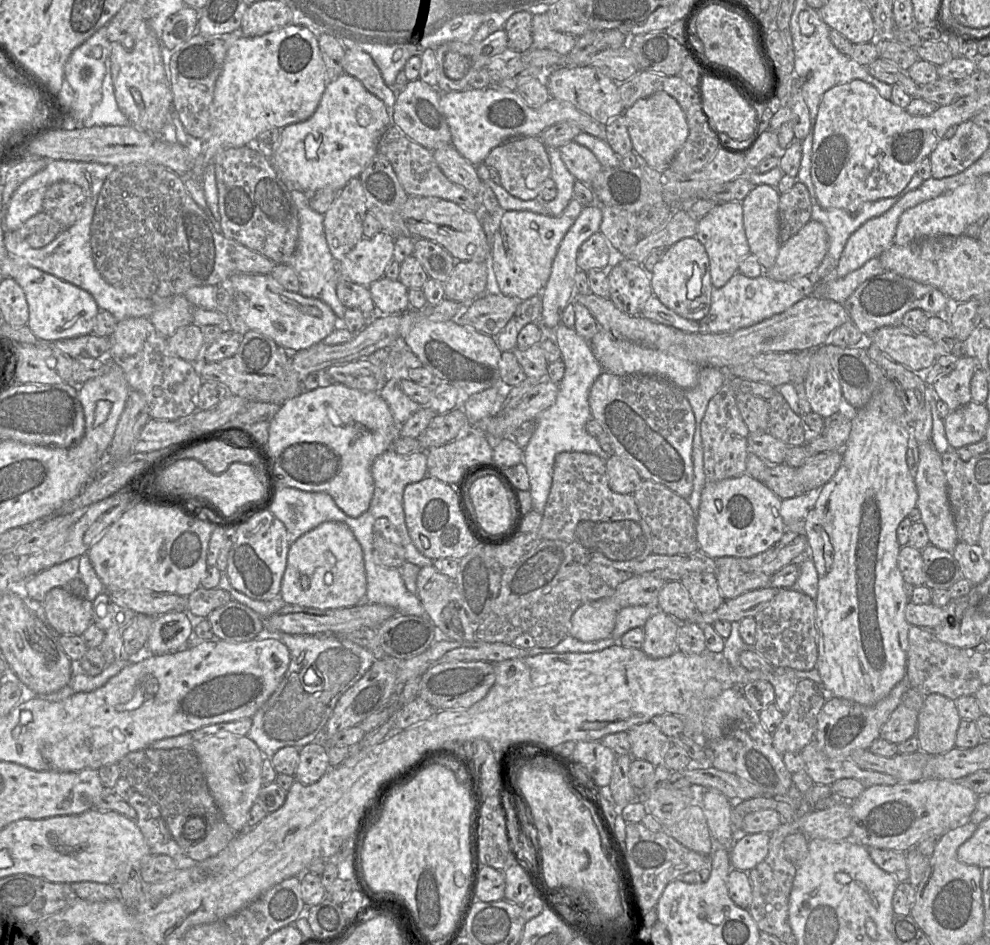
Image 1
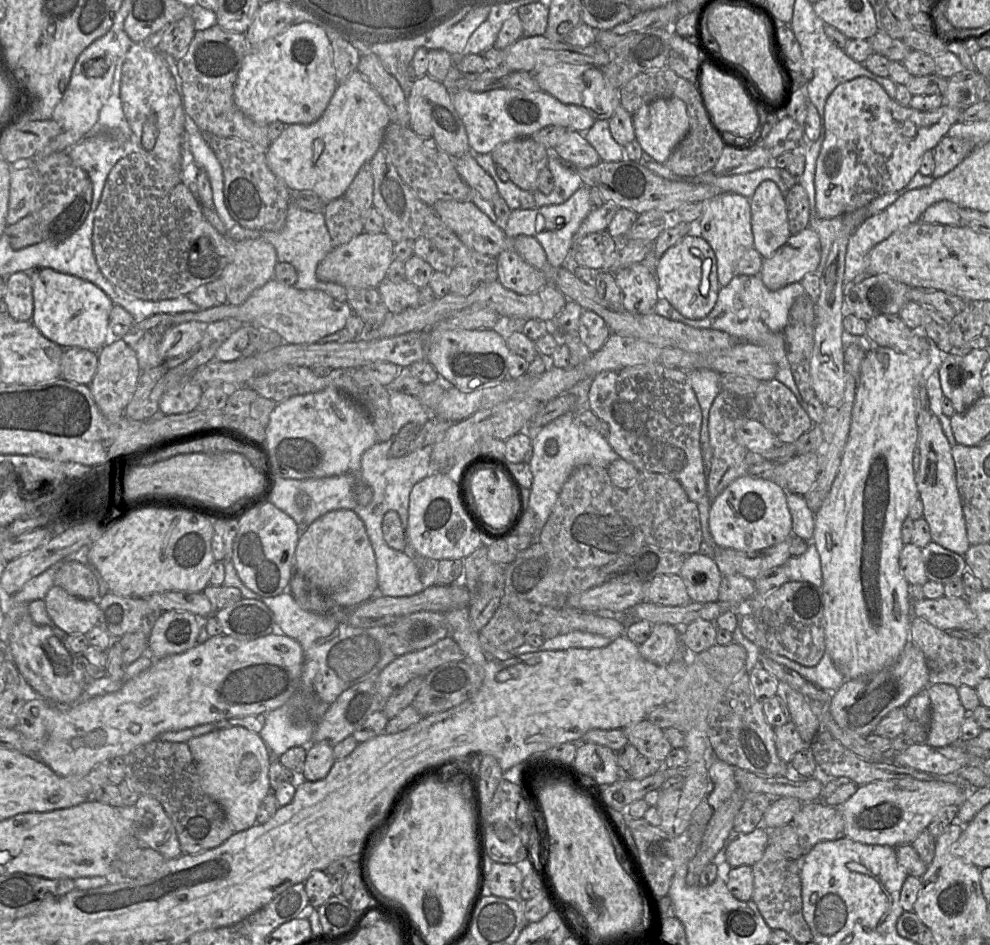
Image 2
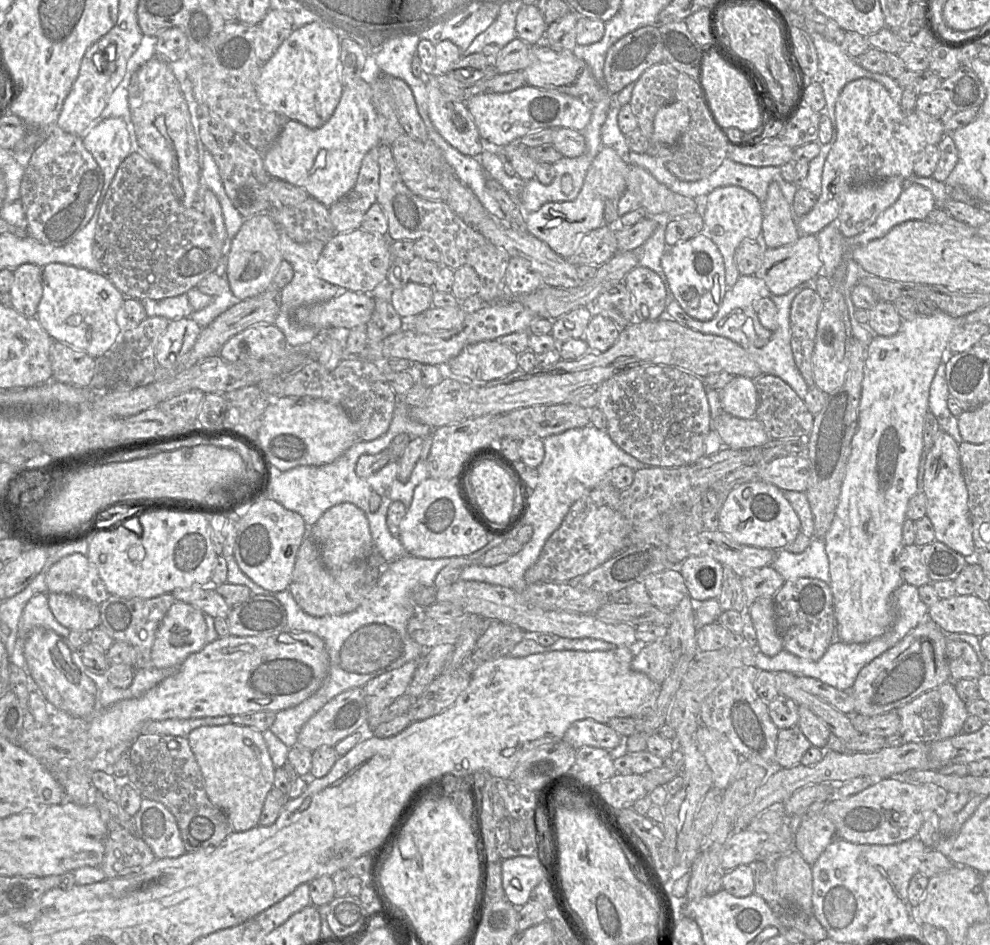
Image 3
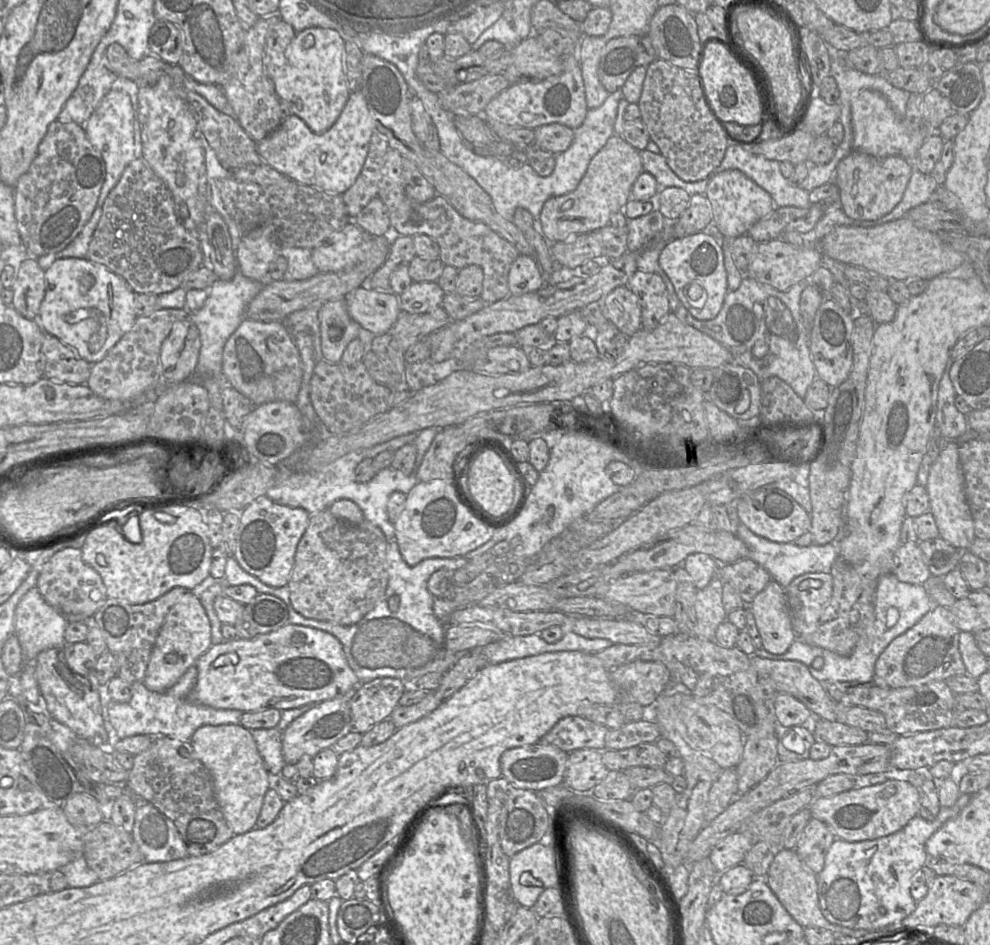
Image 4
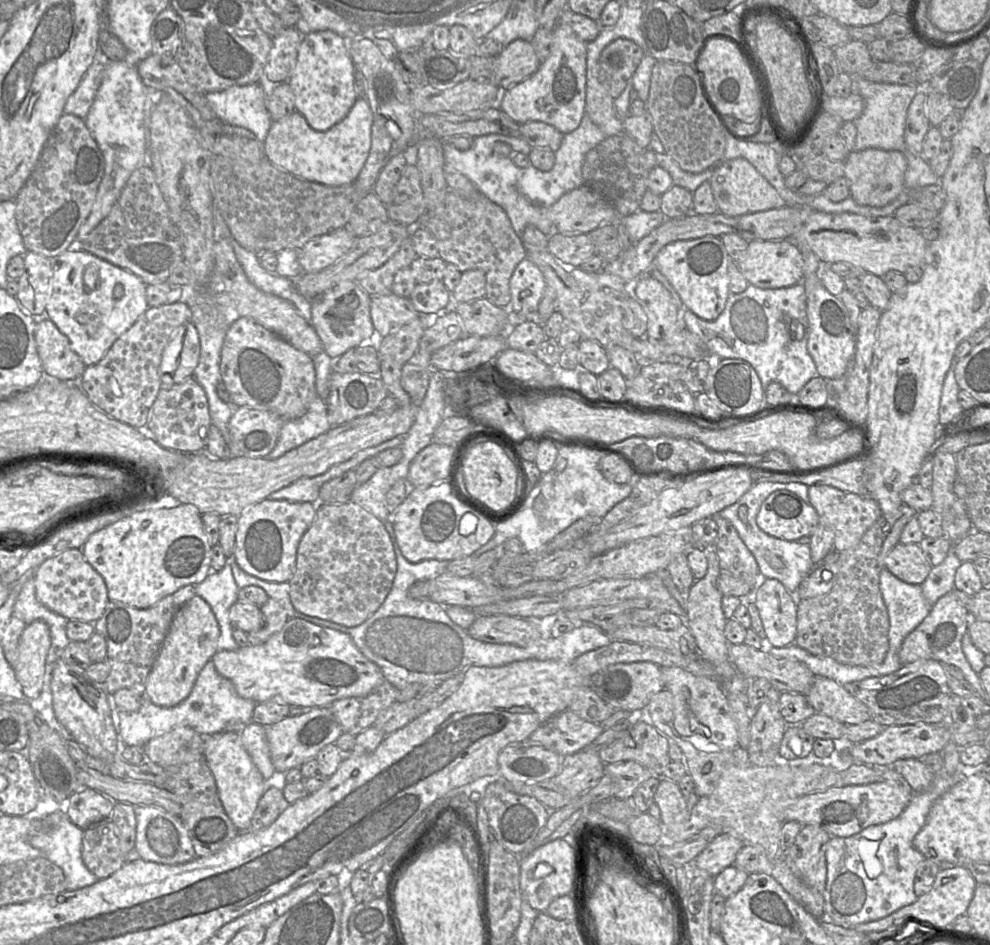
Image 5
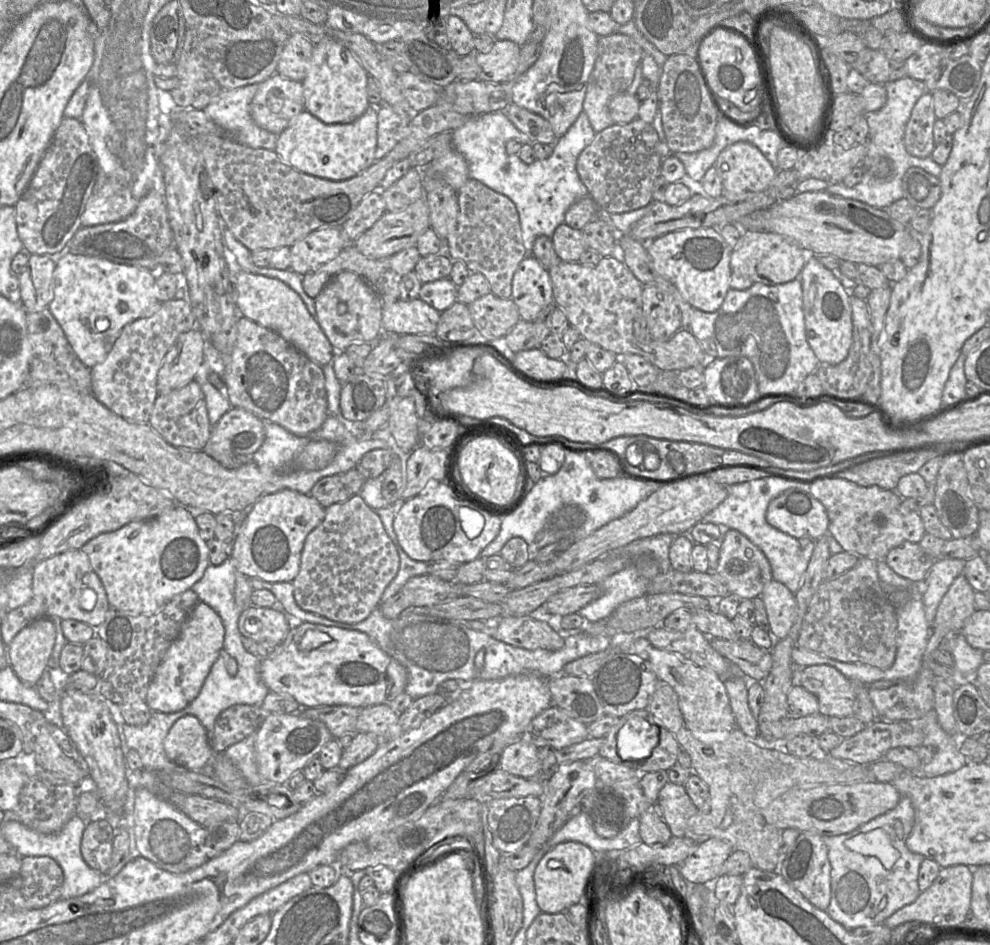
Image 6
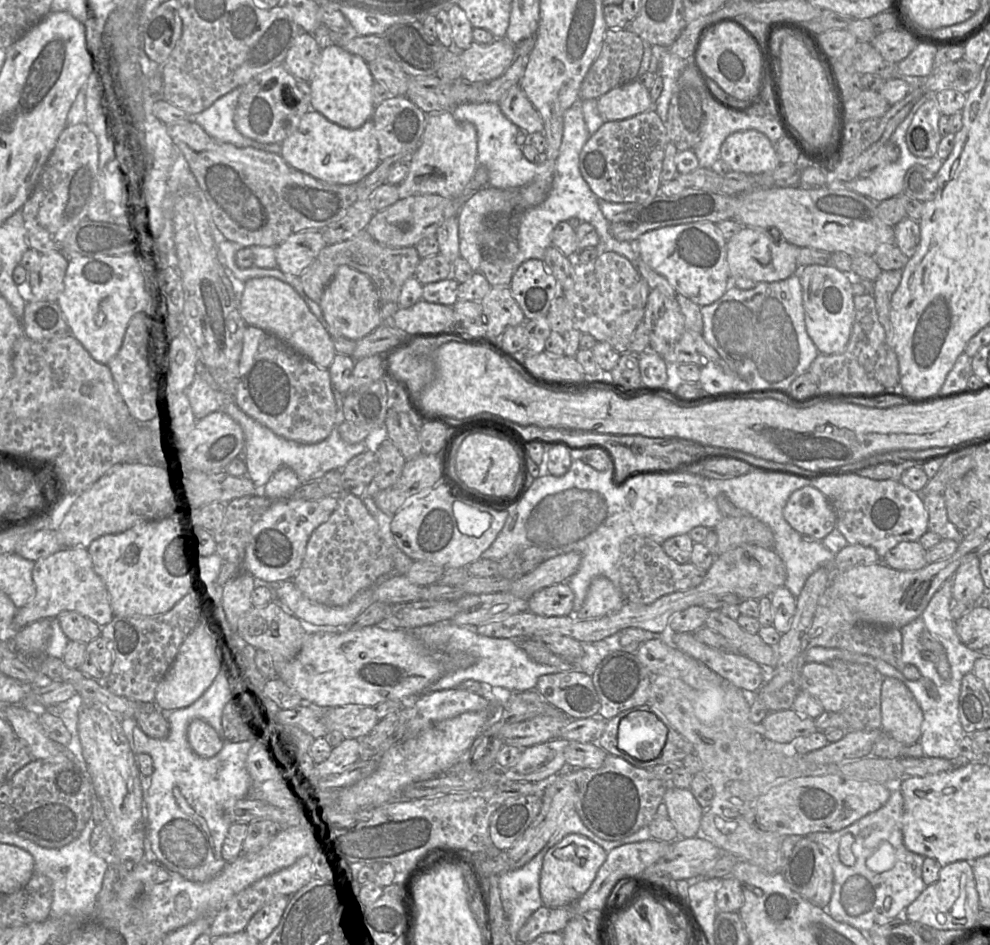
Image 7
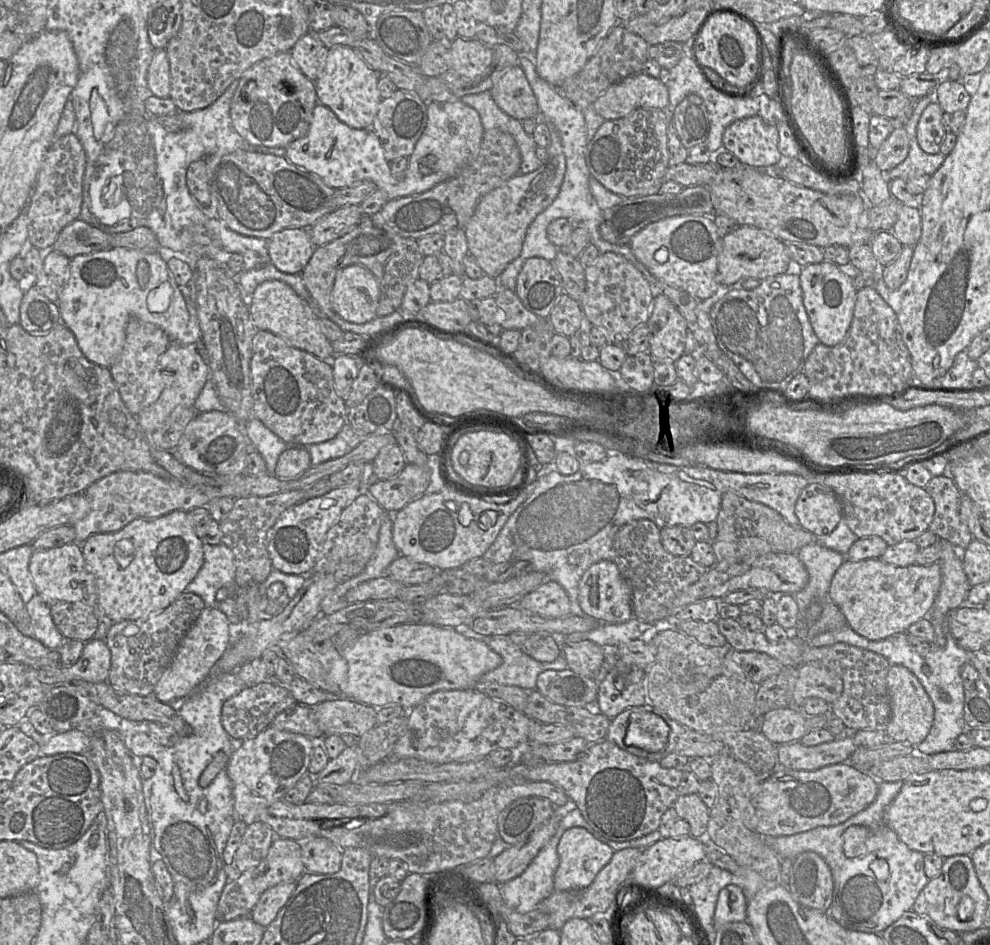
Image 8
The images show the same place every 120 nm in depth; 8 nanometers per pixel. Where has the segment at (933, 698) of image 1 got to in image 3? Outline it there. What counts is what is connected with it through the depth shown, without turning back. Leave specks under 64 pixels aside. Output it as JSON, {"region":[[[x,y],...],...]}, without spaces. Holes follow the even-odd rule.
{"region":[[[954,682],[943,683],[938,691],[942,702],[942,717],[937,740],[944,740],[962,733],[964,722],[969,713],[966,705],[957,694]]]}

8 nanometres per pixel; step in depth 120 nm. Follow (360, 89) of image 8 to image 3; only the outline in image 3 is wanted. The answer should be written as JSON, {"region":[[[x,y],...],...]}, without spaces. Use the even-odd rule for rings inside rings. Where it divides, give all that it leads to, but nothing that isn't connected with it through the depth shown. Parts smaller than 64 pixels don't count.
{"region":[[[317,23],[295,29],[275,54],[262,63],[256,82],[260,102],[269,110],[309,128],[324,125],[334,113],[344,86],[340,74],[340,42],[328,27]]]}

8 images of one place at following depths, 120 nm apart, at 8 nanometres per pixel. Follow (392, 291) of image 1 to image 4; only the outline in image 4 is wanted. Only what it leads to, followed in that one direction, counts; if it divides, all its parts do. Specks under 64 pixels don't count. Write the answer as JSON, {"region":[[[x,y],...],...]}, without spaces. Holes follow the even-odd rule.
{"region":[[[412,282],[410,287],[398,296],[402,312],[425,313],[441,306],[446,293],[435,282]]]}

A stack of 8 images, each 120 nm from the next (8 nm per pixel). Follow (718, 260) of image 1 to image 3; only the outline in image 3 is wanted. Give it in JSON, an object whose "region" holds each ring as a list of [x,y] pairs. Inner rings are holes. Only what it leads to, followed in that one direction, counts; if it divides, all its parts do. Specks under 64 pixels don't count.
{"region":[[[723,186],[714,189],[702,200],[704,228],[701,234],[710,238],[720,251],[725,269],[725,282],[730,288],[737,282],[740,273],[735,263],[735,251],[744,240],[761,239],[762,203],[751,192],[738,186]]]}

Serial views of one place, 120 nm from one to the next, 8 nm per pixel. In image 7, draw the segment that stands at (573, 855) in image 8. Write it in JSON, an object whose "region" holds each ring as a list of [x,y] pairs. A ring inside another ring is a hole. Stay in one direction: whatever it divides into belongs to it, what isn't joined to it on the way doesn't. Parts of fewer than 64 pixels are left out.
{"region":[[[569,834],[553,846],[543,858],[539,891],[543,906],[569,907],[582,897],[605,862],[607,852],[598,844],[580,834]]]}

